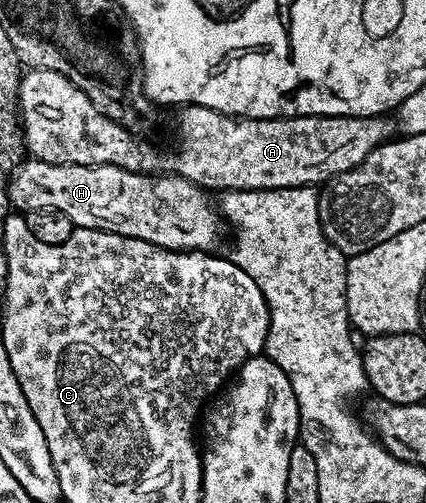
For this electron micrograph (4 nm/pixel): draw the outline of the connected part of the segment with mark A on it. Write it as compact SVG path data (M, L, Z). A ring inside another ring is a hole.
M29 69L22 74L17 90L19 122L25 136L25 150L45 163L75 165L115 165L142 173L172 173L191 181L209 193L222 191L263 191L280 187L324 185L339 173L362 163L380 143L394 134L395 127L385 117L360 115L290 115L284 119L243 119L224 115L215 109L185 105L177 119L177 144L173 151L156 151L126 127L111 121L67 77L54 71Z

